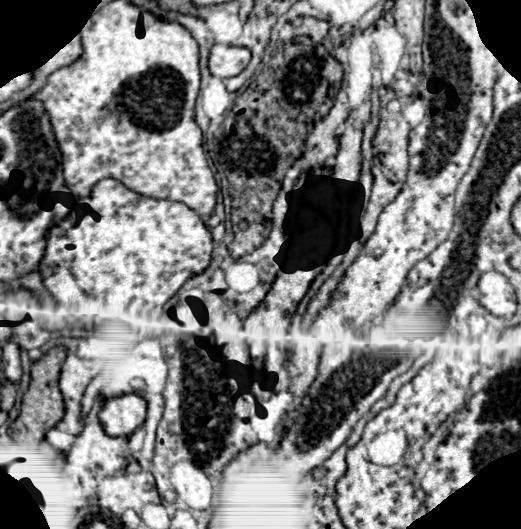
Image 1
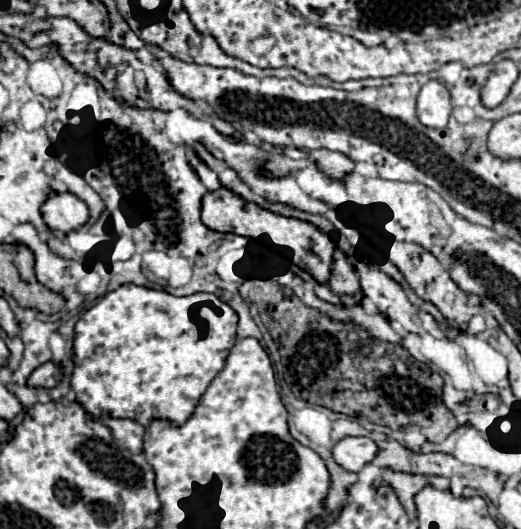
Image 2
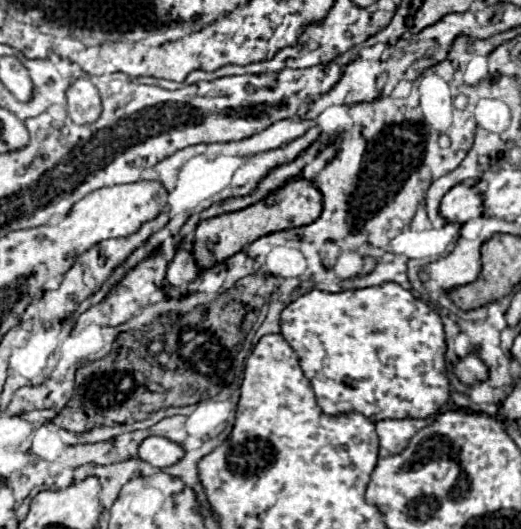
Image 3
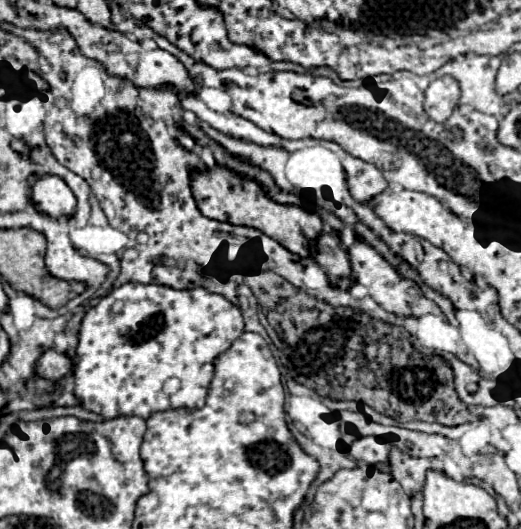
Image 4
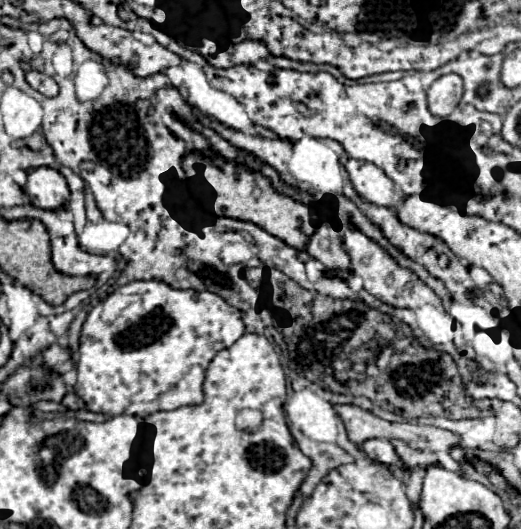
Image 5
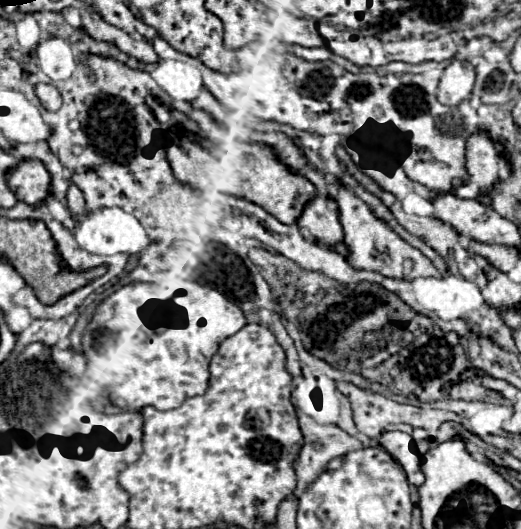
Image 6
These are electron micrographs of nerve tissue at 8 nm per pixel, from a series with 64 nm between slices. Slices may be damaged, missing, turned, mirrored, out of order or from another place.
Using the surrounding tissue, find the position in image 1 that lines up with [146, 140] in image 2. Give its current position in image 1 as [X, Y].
[232, 432]

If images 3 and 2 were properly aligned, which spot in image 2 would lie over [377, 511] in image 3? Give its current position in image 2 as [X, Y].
[143, 511]

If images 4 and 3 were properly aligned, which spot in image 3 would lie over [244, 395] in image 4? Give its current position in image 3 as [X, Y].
[276, 395]

